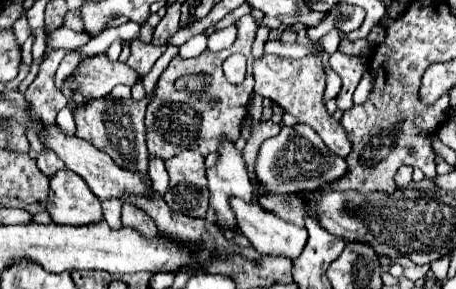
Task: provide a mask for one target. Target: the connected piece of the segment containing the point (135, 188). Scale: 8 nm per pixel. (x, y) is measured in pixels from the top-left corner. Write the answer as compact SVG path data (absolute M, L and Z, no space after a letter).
M53 123L53 127L45 127L45 147L55 151L57 157L67 165L67 169L75 171L79 177L83 177L83 181L89 185L89 189L103 201L103 199L109 199L109 197L121 197L121 193L145 193L147 187L143 183L143 179L135 173L129 173L129 171L123 171L121 167L117 167L113 163L113 159L95 149L91 143L85 143L83 139L77 139L77 135L69 137L61 131L61 127L57 123Z

